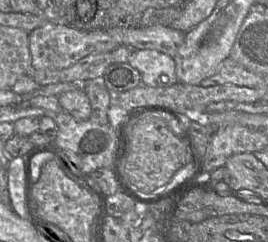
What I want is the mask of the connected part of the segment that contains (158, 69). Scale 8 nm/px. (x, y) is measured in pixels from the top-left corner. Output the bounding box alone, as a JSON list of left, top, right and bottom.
[128,50,178,87]

